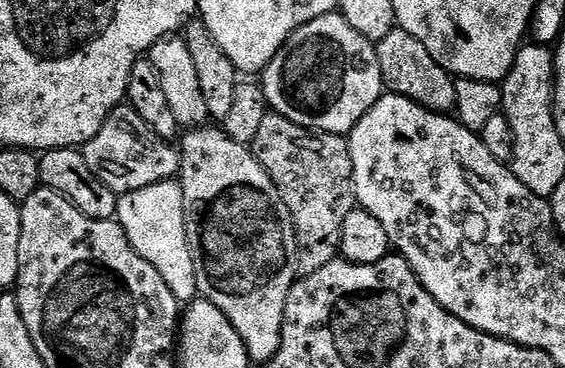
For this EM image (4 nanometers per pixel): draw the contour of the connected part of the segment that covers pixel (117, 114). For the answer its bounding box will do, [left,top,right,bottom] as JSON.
[83,103,181,195]

